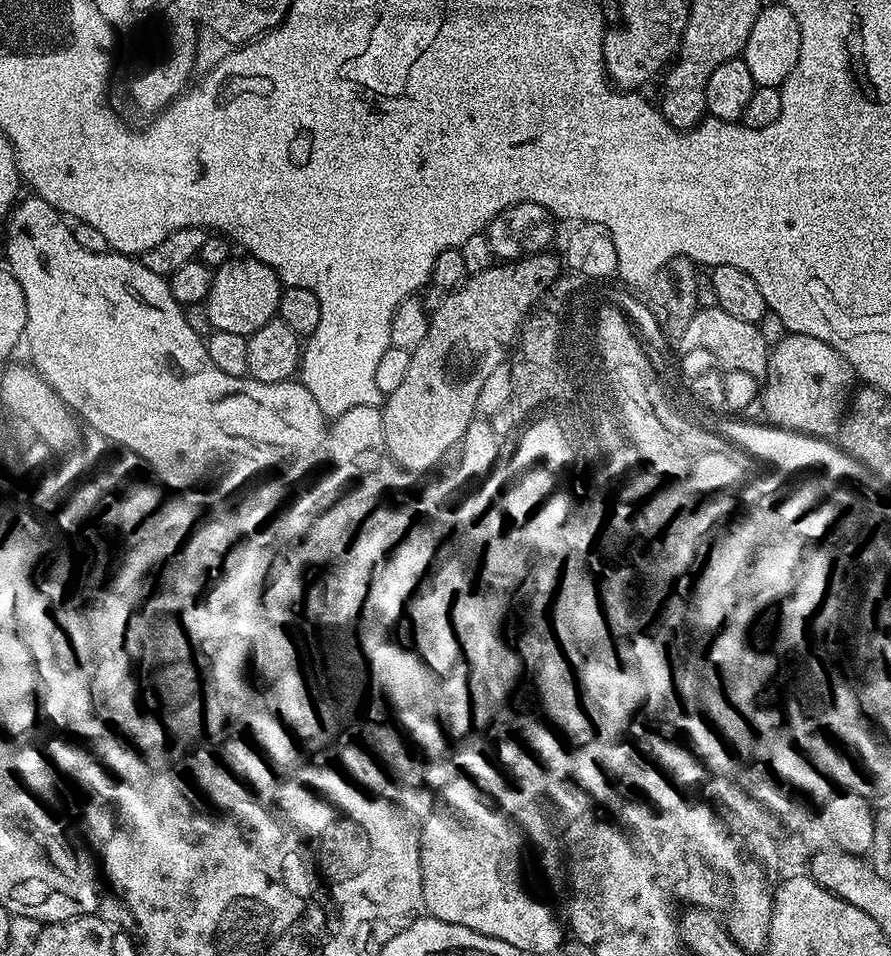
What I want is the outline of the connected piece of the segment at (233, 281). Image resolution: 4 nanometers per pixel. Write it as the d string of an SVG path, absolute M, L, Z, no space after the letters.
M229 258L221 268L215 269L206 305L213 329L231 330L234 334L250 337L254 330L266 326L266 322L277 315L282 285L270 266L260 260L243 259Z

